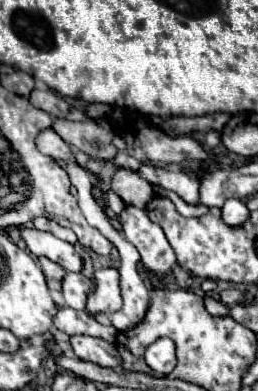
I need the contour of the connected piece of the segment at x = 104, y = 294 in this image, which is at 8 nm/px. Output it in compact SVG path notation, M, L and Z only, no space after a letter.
M112 267L100 269L94 273L94 291L88 295L86 303L86 313L96 315L96 313L114 313L122 307L122 297L120 297L120 273Z

